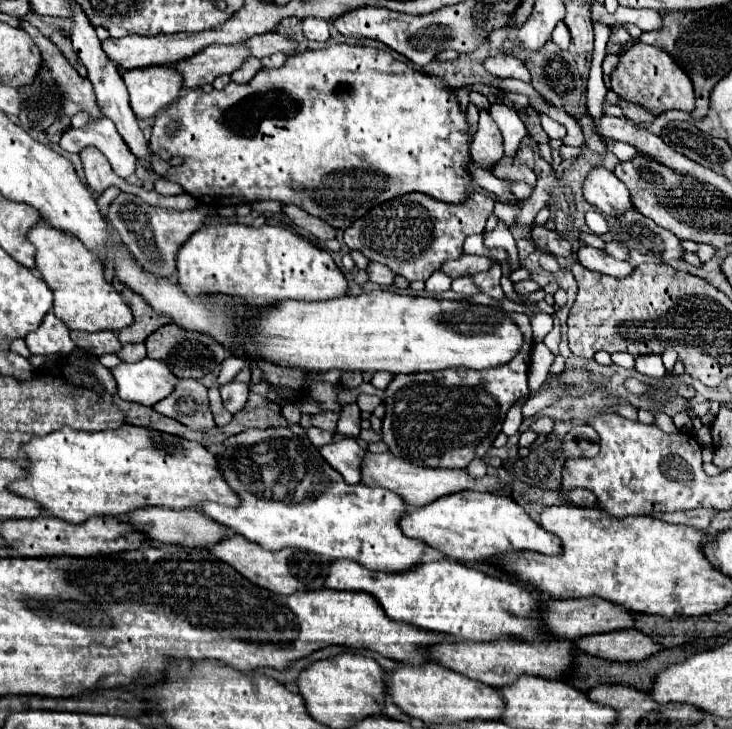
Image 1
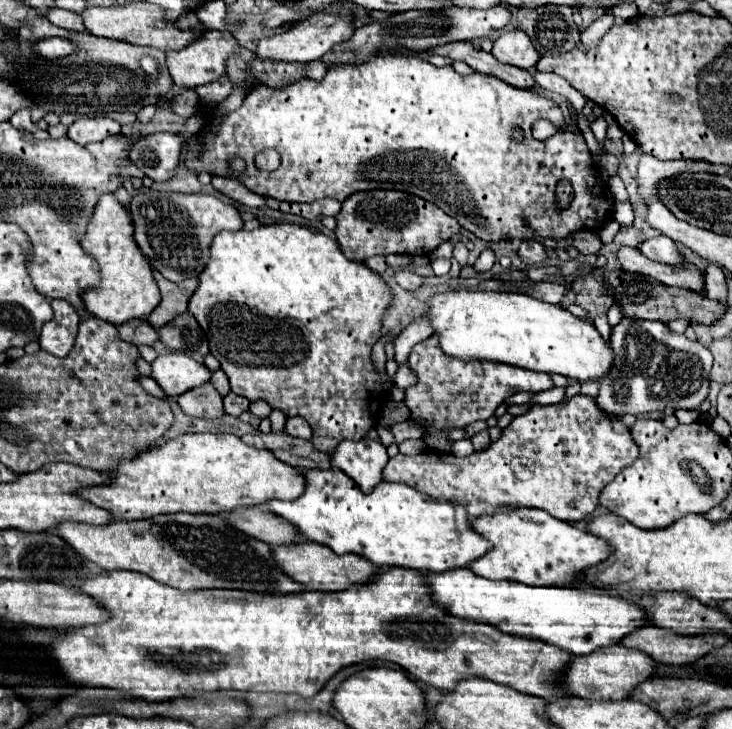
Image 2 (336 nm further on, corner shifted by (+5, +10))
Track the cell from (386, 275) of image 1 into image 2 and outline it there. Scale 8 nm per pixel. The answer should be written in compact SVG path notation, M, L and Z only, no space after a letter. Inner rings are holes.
M408 269L396 271L394 279L396 279L396 283L398 283L402 289L406 289L406 291L418 291L420 285L422 285L422 277L416 275L416 273L412 273L412 271L408 271Z

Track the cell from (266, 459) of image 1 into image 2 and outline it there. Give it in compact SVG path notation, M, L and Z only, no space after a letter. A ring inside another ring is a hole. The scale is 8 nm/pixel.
M314 467L302 469L300 473L306 479L304 495L300 495L292 503L266 503L266 507L270 513L284 517L292 525L296 525L300 535L304 535L314 543L328 545L338 555L356 553L372 561L376 567L410 567L418 571L440 573L456 567L466 567L490 549L490 541L468 527L470 523L468 513L460 505L450 503L446 499L432 499L404 483L386 483L386 481L380 481L374 487L374 491L366 495L346 473L340 473L340 469Z

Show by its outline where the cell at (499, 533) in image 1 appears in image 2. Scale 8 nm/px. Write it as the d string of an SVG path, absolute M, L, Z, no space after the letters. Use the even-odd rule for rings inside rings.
M496 509L492 515L476 517L470 527L492 543L492 549L470 563L470 569L488 579L510 579L526 585L566 585L580 579L582 569L604 561L610 555L610 547L600 537L588 531L552 519L552 515L540 509Z

